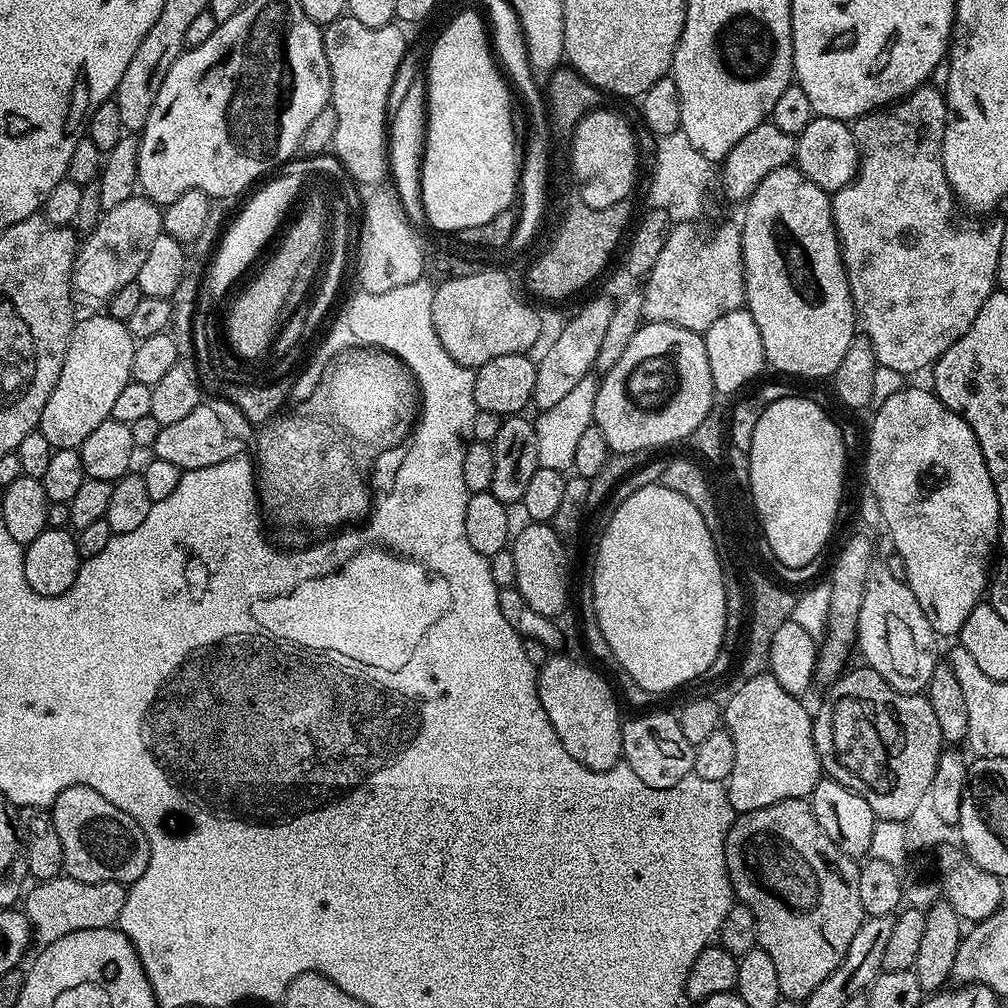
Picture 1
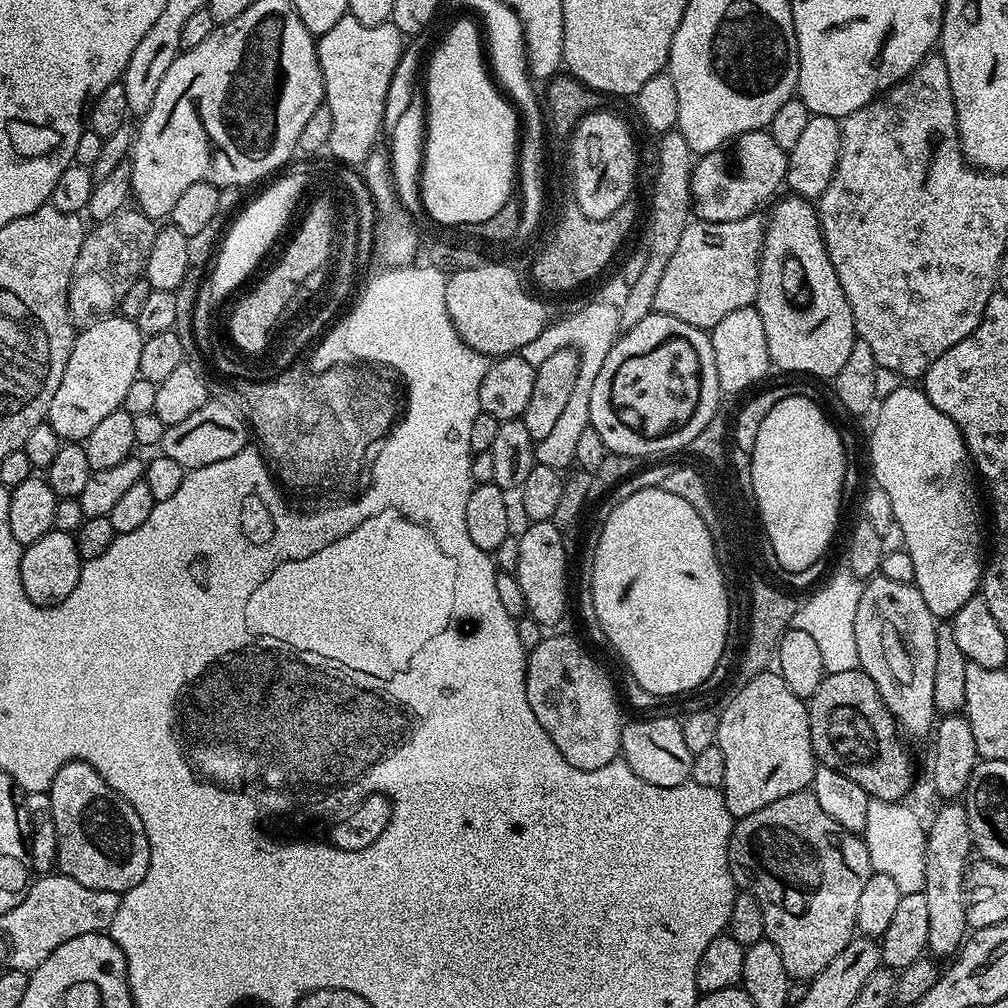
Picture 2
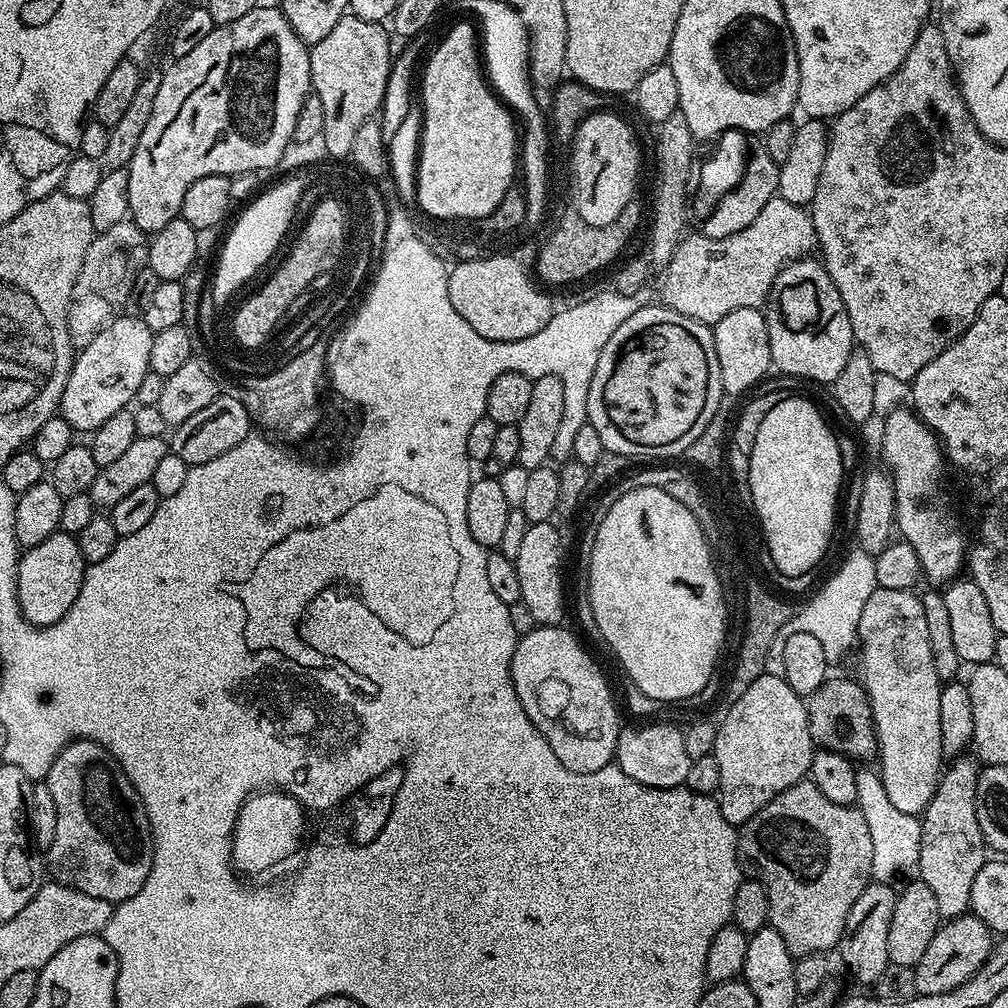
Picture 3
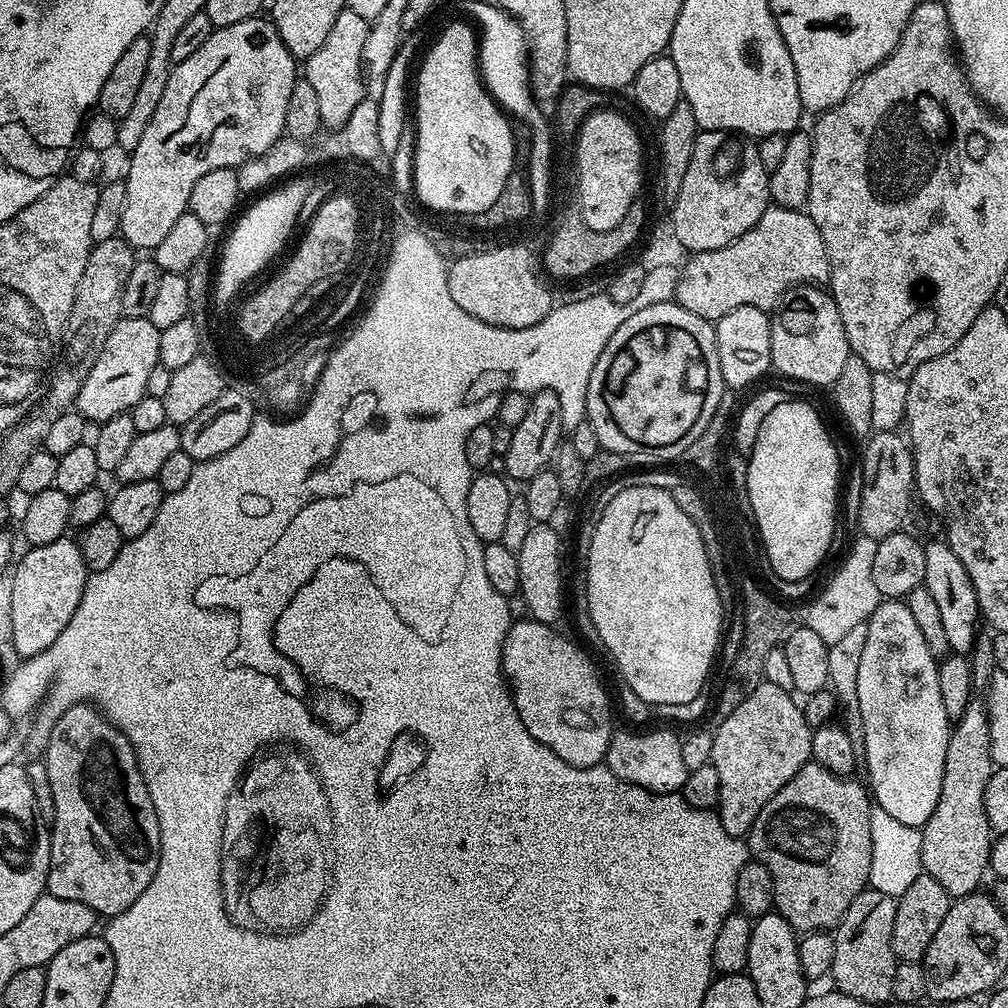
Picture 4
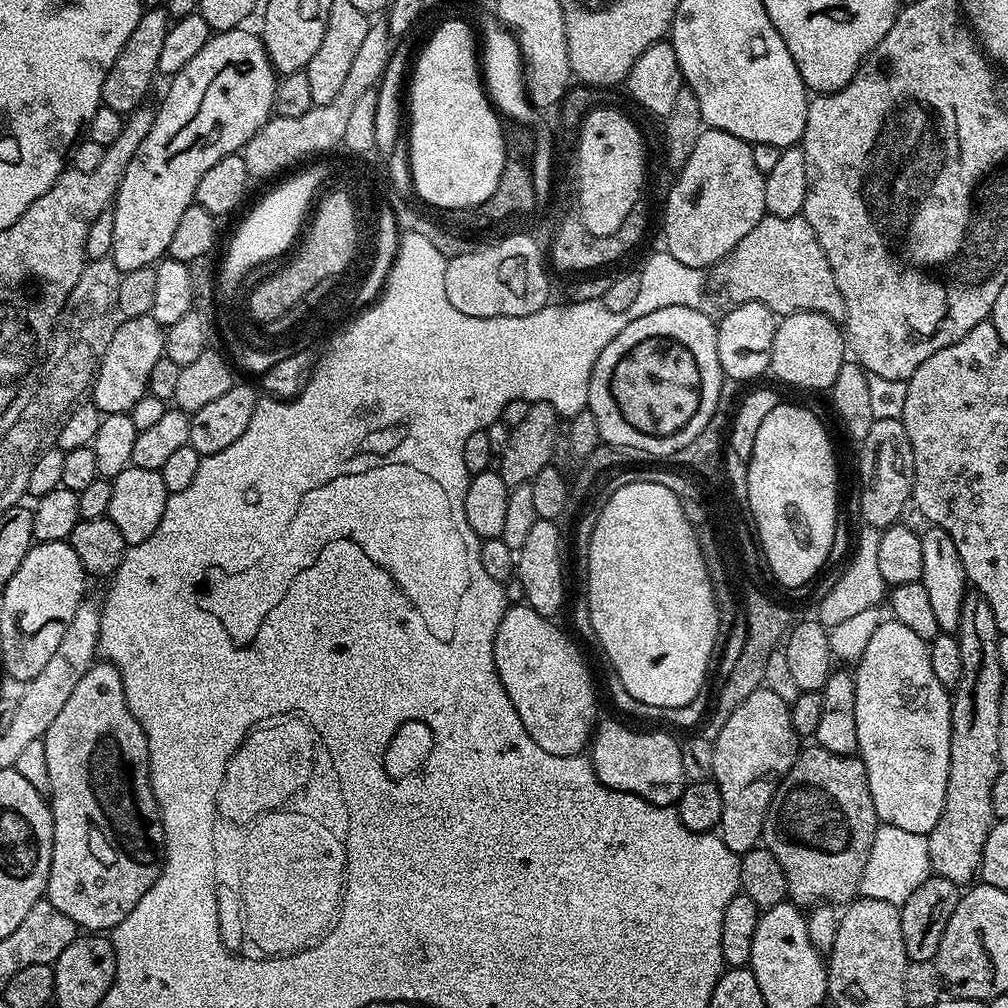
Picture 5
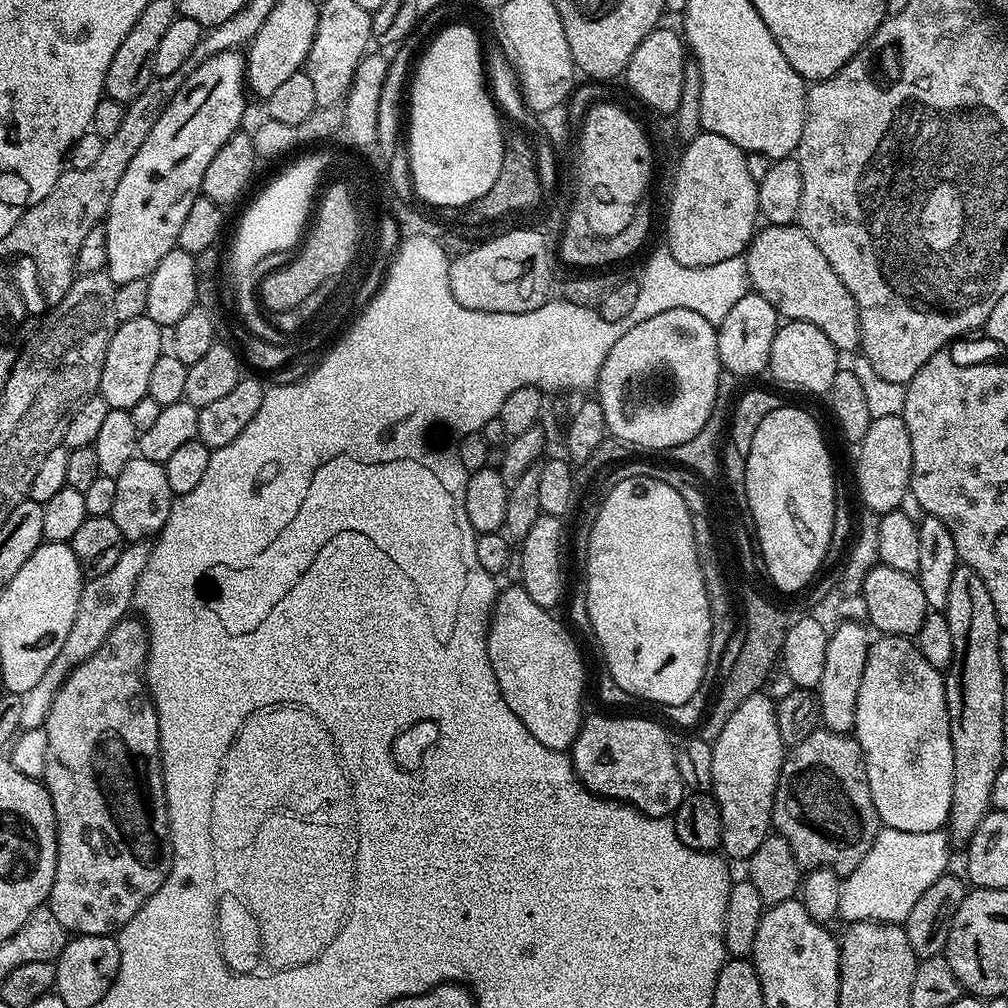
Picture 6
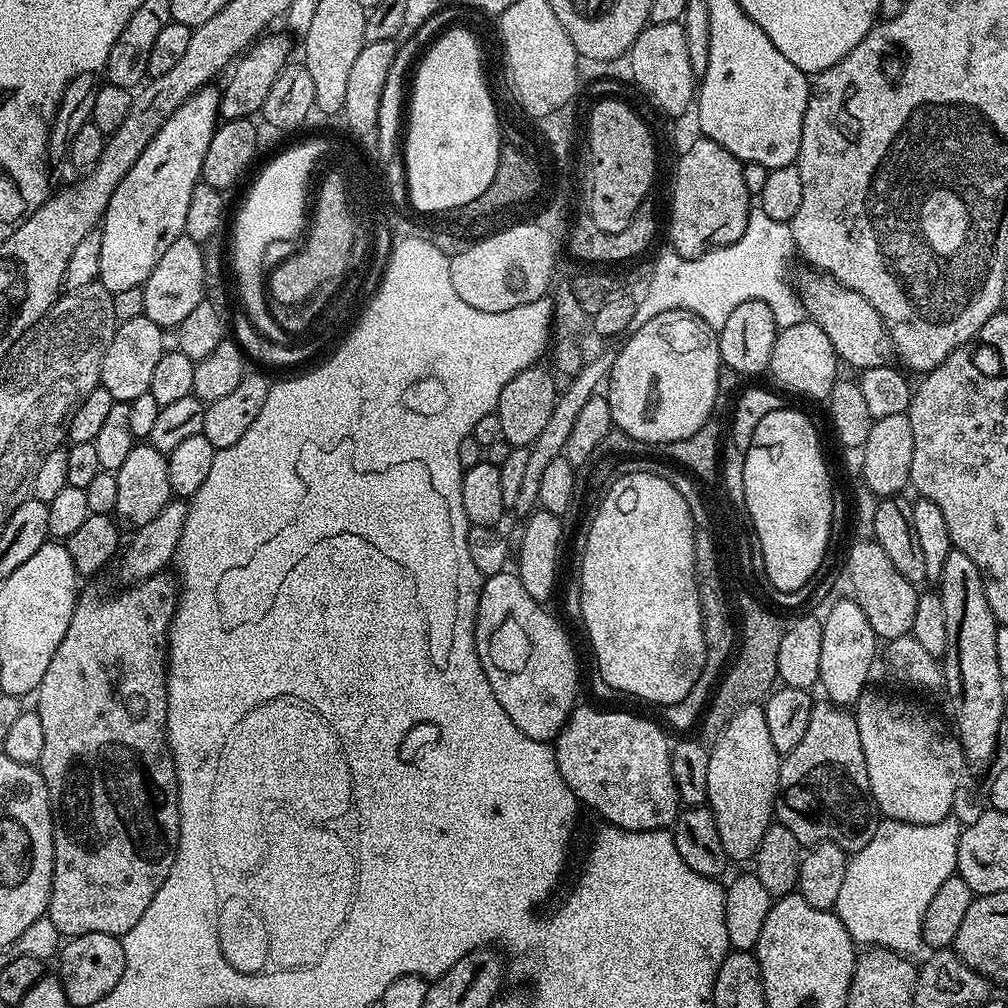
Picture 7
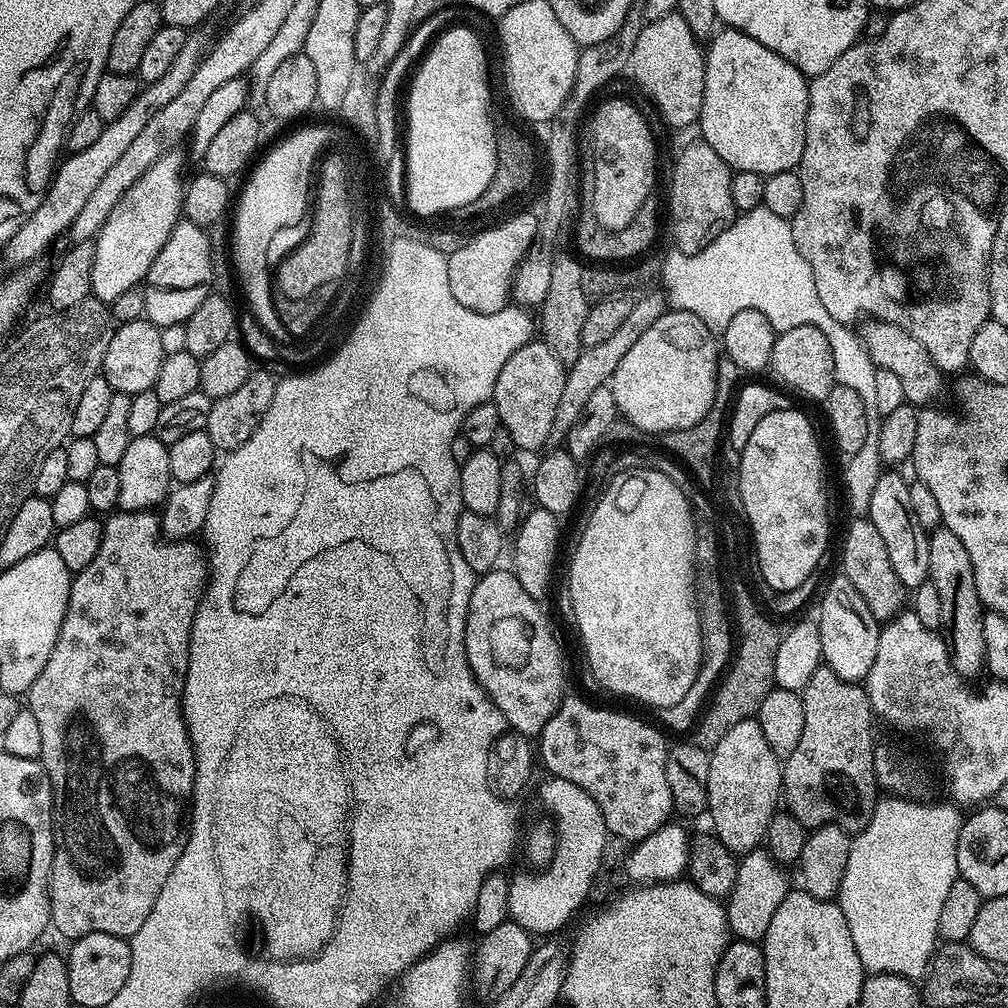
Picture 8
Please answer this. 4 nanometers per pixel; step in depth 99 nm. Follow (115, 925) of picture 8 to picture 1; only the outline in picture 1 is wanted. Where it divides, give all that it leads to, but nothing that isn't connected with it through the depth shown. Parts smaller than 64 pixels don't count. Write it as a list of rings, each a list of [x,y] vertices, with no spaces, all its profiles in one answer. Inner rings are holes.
[[[81,784],[70,786],[58,794],[50,811],[54,830],[62,841],[63,875],[87,884],[118,882],[130,886],[148,869],[150,846],[146,834],[134,818],[106,802],[102,794]]]

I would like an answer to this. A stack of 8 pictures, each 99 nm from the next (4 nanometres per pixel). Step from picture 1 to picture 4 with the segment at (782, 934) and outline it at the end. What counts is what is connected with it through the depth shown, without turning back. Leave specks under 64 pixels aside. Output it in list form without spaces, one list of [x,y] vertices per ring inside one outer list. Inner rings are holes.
[[[809,762],[762,806],[758,818],[754,818],[746,843],[751,859],[770,870],[774,878],[775,911],[780,913],[797,933],[823,932],[835,929],[846,914],[850,902],[869,887],[872,839],[870,838],[870,814],[874,801],[869,789],[856,778],[839,776],[826,766]]]

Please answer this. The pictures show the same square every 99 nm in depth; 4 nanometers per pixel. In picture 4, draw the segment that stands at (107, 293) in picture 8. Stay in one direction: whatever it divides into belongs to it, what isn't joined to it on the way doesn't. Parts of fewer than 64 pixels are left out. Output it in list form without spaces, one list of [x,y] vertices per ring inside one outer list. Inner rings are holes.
[[[253,18],[215,29],[186,62],[175,65],[141,142],[130,153],[129,180],[123,181],[126,206],[119,230],[122,239],[134,250],[156,249],[174,222],[188,211],[190,190],[194,190],[194,182],[202,174],[219,168],[237,169],[274,146],[285,135],[286,102],[290,102],[290,90],[294,90],[296,79],[298,61],[286,50],[275,24],[268,18]]]

